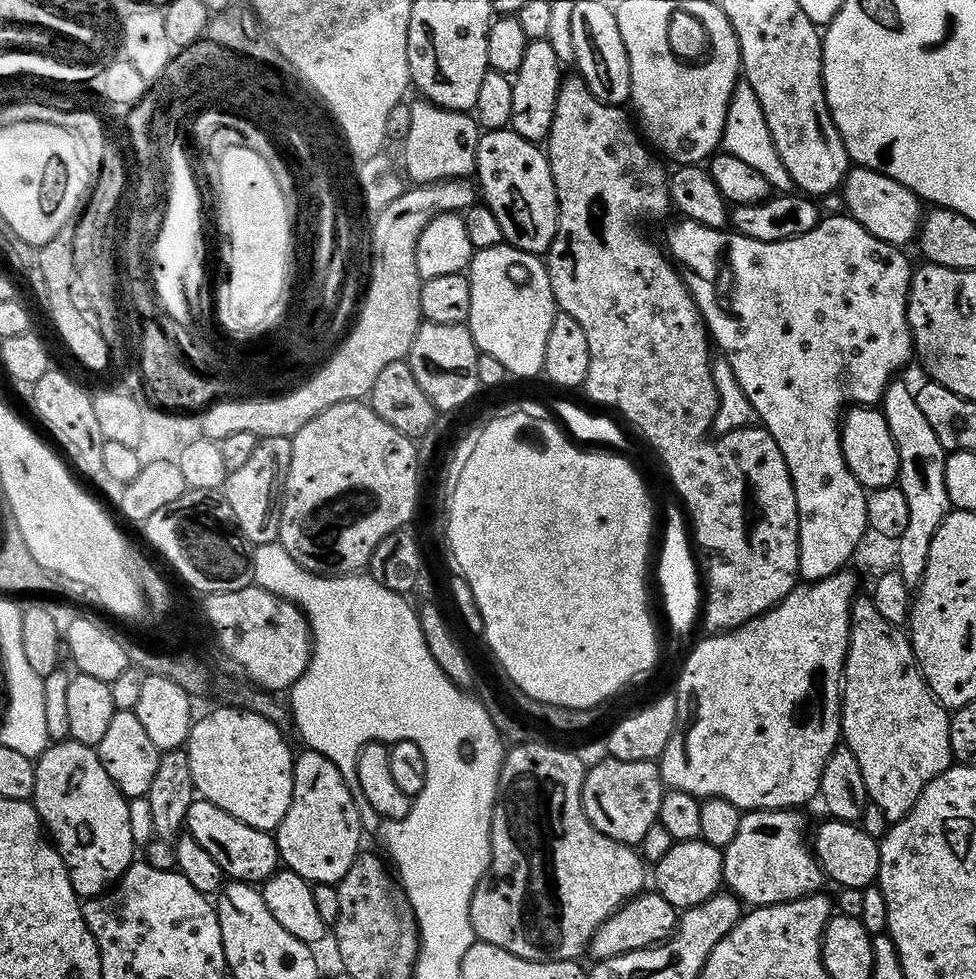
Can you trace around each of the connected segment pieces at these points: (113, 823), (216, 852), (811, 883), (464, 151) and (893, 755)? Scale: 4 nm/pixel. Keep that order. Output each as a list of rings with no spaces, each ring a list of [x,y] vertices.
[[[64,738],[61,744],[49,743],[36,760],[31,803],[36,805],[41,825],[46,829],[52,843],[56,845],[56,851],[60,853],[77,897],[101,896],[123,876],[129,864],[133,863],[134,841],[129,797],[123,796],[118,786],[114,786],[110,774],[106,774],[106,766],[102,766],[93,745],[83,744],[71,738]]]
[[[197,798],[193,800],[190,810],[186,810],[184,828],[187,835],[192,836],[194,842],[198,842],[198,846],[202,846],[202,850],[206,850],[206,854],[210,854],[210,858],[214,858],[214,862],[218,862],[218,866],[223,870],[225,877],[241,880],[244,884],[260,886],[281,867],[282,861],[275,835],[272,832],[258,830],[254,826],[246,826],[246,822],[234,818],[234,814],[222,810],[215,799]]]
[[[762,808],[748,810],[738,822],[734,838],[722,850],[724,854],[724,884],[737,900],[748,906],[788,904],[799,896],[808,896],[820,888],[822,869],[816,863],[813,849],[804,841],[804,820],[799,811],[791,808]]]
[[[423,98],[411,101],[410,130],[402,142],[404,168],[413,185],[433,184],[439,180],[468,178],[476,170],[476,151],[482,129],[475,115],[439,108]]]
[[[857,595],[848,613],[848,652],[844,655],[840,731],[843,743],[848,745],[858,760],[867,799],[878,806],[882,814],[886,814],[888,821],[906,818],[931,780],[952,767],[954,757],[950,746],[949,719],[949,709],[933,696],[916,665],[909,633],[882,618],[871,595]]]

